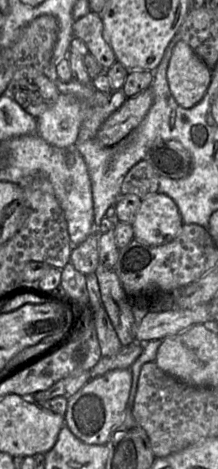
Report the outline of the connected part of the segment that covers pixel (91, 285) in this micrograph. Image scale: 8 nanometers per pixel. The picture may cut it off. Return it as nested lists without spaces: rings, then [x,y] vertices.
[[[95,273],[86,275],[86,285],[89,295],[89,307],[94,318],[94,327],[101,348],[102,357],[116,354],[123,345],[103,306],[99,282]]]

